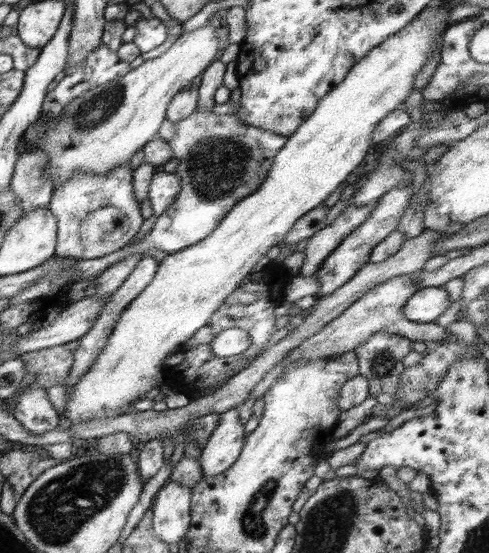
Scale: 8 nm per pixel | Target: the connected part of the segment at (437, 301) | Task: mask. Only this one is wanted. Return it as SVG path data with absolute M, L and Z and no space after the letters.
M429 286L419 288L406 302L403 313L409 321L436 324L451 305L447 290Z

